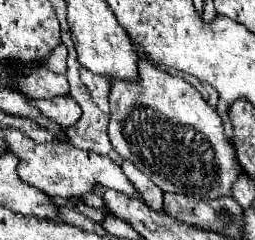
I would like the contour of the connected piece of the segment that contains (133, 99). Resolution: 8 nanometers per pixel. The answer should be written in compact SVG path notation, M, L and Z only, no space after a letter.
M149 59L137 61L139 79L111 79L109 93L109 139L113 149L145 173L163 193L183 193L191 197L217 199L231 195L231 185L239 175L239 165L231 145L223 135L221 117L201 97L201 93L181 77L163 73Z

